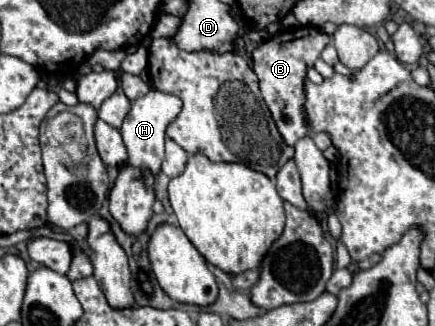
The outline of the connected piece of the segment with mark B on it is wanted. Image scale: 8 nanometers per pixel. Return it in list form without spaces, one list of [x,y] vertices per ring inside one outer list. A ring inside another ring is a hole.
[[[301,26],[295,30],[285,30],[281,34],[275,34],[261,42],[253,54],[253,70],[259,78],[259,88],[265,104],[271,110],[271,116],[285,138],[287,144],[295,144],[299,138],[305,138],[311,134],[311,124],[305,110],[305,78],[307,70],[313,68],[317,58],[321,56],[323,48],[329,44],[331,36],[327,36],[317,26]]]

